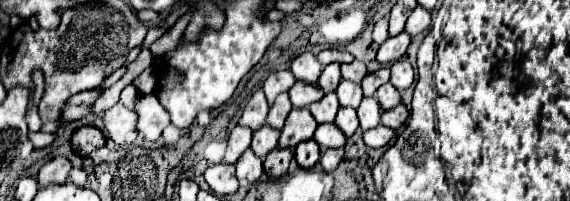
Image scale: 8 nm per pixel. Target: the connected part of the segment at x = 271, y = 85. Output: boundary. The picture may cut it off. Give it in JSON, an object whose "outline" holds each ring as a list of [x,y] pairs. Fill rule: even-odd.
{"outline":[[[277,71],[277,73],[271,73],[265,83],[263,83],[263,91],[265,91],[265,97],[269,103],[273,103],[277,99],[279,93],[285,93],[293,87],[295,83],[295,75],[291,71]]]}

